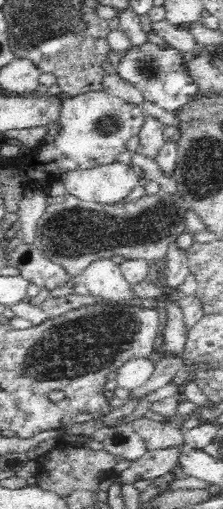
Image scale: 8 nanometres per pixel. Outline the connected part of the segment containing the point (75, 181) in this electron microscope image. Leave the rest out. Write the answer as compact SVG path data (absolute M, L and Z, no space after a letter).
M122 162L100 165L83 171L68 172L62 180L68 195L81 202L116 204L143 183L132 165Z

